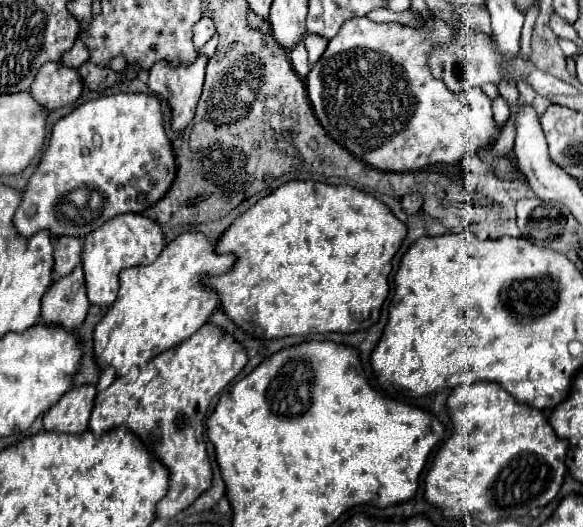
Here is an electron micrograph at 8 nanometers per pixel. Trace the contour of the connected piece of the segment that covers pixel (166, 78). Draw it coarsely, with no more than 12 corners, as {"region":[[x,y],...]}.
{"region":[[208,58],[160,60],[148,88],[168,100],[172,128],[184,130],[202,94]]}

